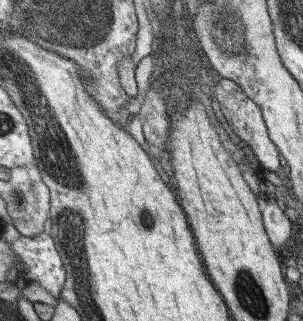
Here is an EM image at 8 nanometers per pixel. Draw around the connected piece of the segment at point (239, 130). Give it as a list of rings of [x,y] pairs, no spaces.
[[[221,77],[221,79],[215,83],[213,92],[225,121],[230,125],[239,139],[250,146],[250,149],[253,151],[253,155],[256,157],[260,167],[267,172],[277,172],[278,167],[280,166],[278,159],[279,153],[276,146],[268,137],[268,131],[264,125],[260,112],[261,108],[258,103],[254,102],[249,95],[246,95],[246,93],[242,91],[240,85],[236,85],[236,83],[229,78]]]

